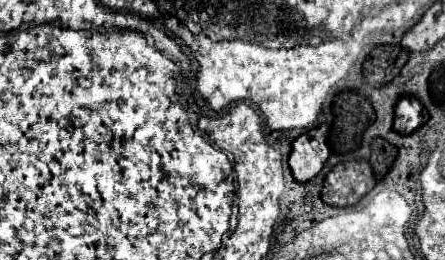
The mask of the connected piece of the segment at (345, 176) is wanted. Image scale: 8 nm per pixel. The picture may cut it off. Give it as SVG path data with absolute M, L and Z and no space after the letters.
M367 161L339 163L325 177L321 199L333 207L355 205L375 187L373 171Z

